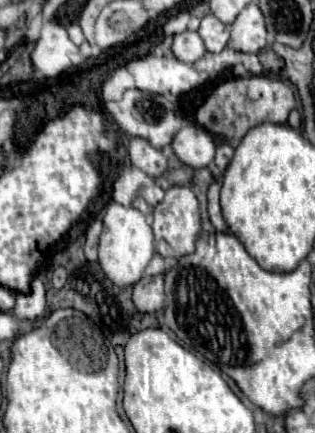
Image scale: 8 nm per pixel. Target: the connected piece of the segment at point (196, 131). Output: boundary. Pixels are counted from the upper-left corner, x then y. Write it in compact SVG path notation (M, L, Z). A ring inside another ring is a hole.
M186 123L174 135L172 149L188 167L208 167L214 161L214 141L198 123Z

